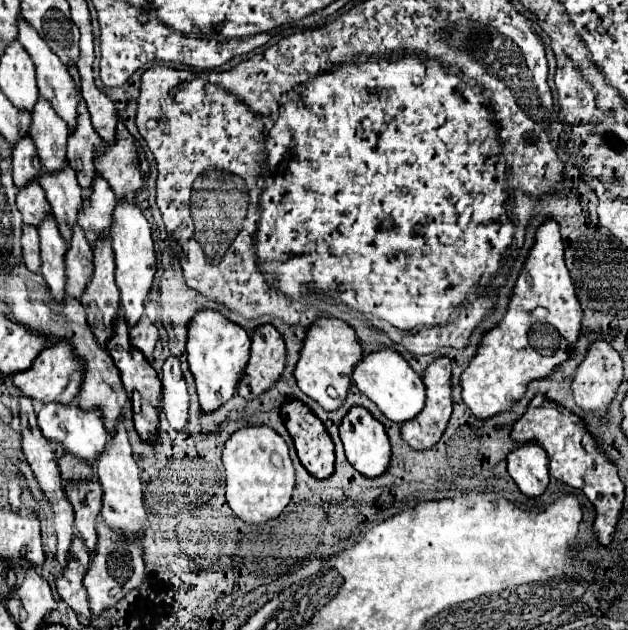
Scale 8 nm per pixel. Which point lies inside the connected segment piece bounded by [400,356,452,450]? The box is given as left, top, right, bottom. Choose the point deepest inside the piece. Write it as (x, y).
(423, 431)

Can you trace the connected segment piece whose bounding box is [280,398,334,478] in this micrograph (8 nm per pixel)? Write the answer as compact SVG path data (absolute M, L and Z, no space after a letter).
M294 398L284 400L280 416L296 444L304 468L316 478L330 476L330 472L334 472L334 444L320 418L304 402Z

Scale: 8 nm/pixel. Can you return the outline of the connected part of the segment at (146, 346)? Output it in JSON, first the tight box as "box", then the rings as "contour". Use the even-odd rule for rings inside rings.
{"box":[130,314,158,354],"contour":[[[146,314],[140,318],[140,322],[134,328],[130,328],[130,342],[144,354],[152,354],[158,342],[158,328]]]}

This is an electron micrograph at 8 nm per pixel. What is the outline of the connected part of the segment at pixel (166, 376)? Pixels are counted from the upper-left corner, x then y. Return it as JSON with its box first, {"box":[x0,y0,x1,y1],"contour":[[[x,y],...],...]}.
{"box":[162,356,188,430],"contour":[[[170,356],[162,368],[162,412],[174,430],[182,430],[188,420],[188,390],[182,378],[180,360]]]}

